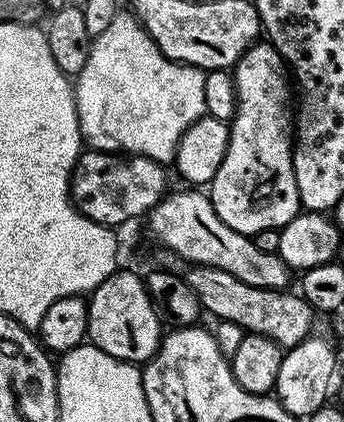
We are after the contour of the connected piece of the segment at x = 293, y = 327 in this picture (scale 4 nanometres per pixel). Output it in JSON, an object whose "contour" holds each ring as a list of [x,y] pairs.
{"contour":[[[213,266],[187,267],[182,277],[190,284],[194,296],[205,311],[208,310],[221,322],[233,321],[250,334],[262,334],[274,339],[281,348],[291,348],[313,333],[312,306],[299,293],[288,294],[287,289],[271,290],[258,288],[254,284],[246,284],[238,280],[230,272],[222,272]]]}

